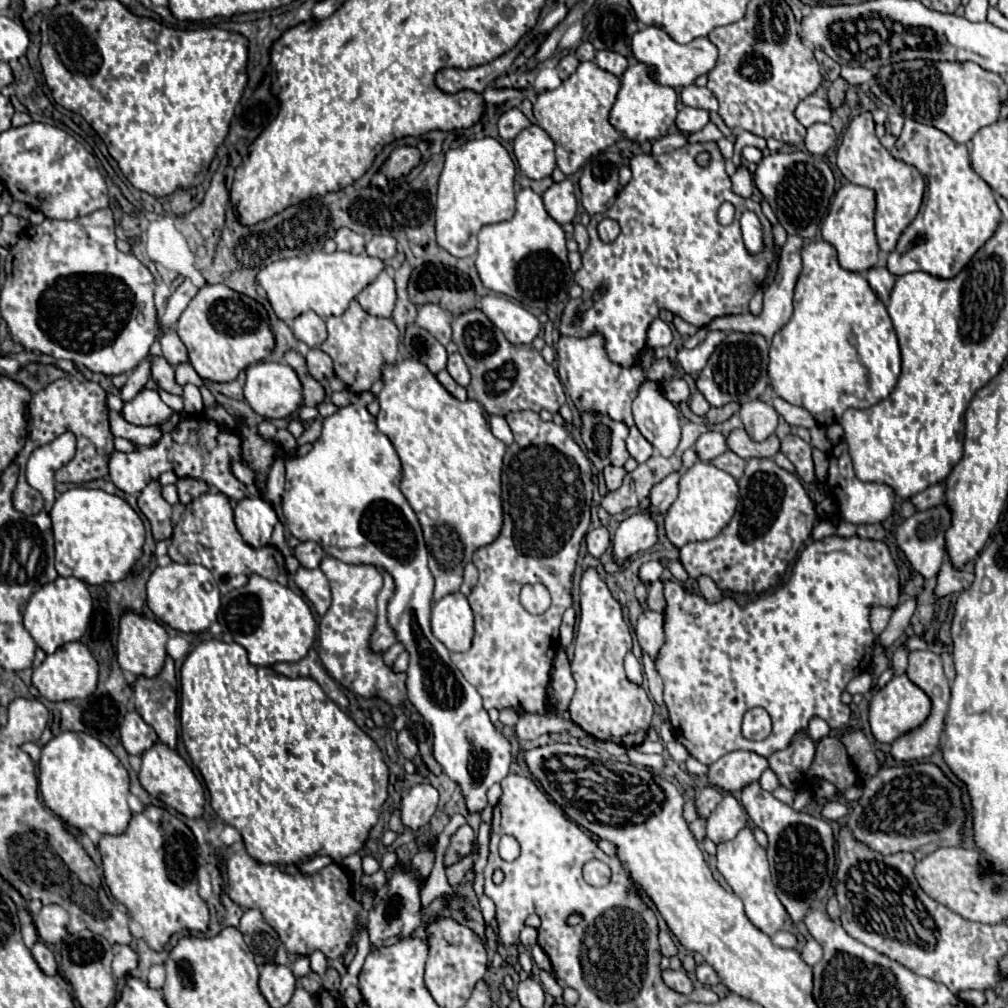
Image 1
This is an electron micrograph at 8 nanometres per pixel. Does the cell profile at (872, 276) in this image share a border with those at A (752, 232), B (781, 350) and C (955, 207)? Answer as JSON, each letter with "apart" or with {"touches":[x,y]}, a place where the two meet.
{"A":"apart","B":{"touches":[873,291]},"C":{"touches":[889,270]}}

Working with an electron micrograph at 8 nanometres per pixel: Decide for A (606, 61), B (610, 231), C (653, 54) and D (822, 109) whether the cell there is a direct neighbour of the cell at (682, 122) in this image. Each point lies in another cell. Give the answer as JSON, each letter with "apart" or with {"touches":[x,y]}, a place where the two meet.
{"A":"apart","B":"apart","C":"apart","D":"apart"}

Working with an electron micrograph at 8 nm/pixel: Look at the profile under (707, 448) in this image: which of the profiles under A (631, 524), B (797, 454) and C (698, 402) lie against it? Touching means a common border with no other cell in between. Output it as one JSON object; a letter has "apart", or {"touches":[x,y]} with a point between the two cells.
{"A":"apart","B":"apart","C":"apart"}

